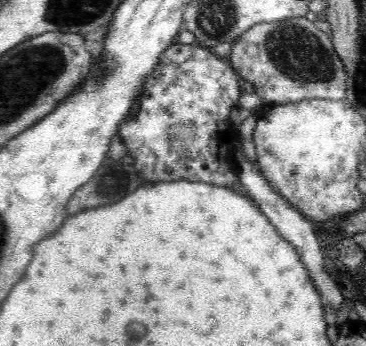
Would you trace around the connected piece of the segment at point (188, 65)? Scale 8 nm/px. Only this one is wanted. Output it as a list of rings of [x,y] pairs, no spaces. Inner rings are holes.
[[[176,41],[161,54],[161,62],[145,80],[137,115],[121,122],[117,135],[127,147],[127,160],[143,182],[176,180],[201,181],[223,187],[239,186],[234,152],[239,144],[239,133],[231,132],[229,114],[239,103],[243,89],[239,87],[235,70],[226,59],[200,44],[183,45]]]

